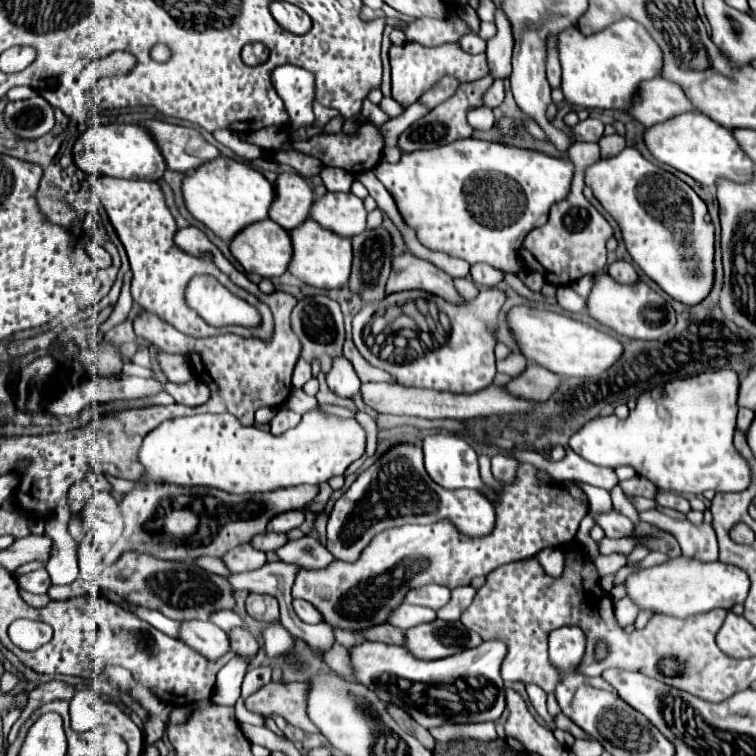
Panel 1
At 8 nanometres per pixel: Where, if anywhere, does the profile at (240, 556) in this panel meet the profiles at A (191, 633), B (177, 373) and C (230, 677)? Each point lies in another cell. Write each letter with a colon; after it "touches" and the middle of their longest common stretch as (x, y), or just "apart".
A: apart
B: apart
C: apart

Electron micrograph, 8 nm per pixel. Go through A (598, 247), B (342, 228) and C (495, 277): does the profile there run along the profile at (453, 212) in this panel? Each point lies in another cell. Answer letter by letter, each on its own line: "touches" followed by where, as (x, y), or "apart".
A: touches (542, 224)
B: apart
C: touches (488, 264)

